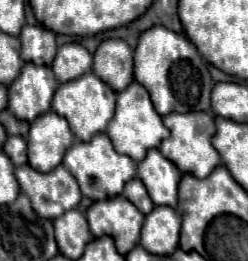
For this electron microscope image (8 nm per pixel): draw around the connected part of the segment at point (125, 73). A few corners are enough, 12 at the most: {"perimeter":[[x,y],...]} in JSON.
{"perimeter":[[120,38],[94,52],[92,72],[120,92],[134,80],[132,48]]}

